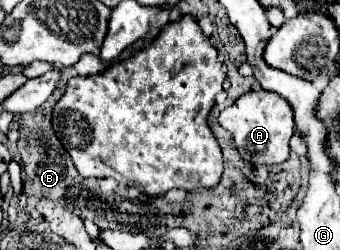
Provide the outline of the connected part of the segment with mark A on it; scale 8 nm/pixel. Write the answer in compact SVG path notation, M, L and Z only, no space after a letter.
M263 89L249 91L241 95L231 107L221 111L219 125L233 135L239 153L249 163L275 165L275 163L283 163L289 157L289 139L295 133L293 109L289 107L289 103L285 103L285 99L281 99L281 95L273 95Z

